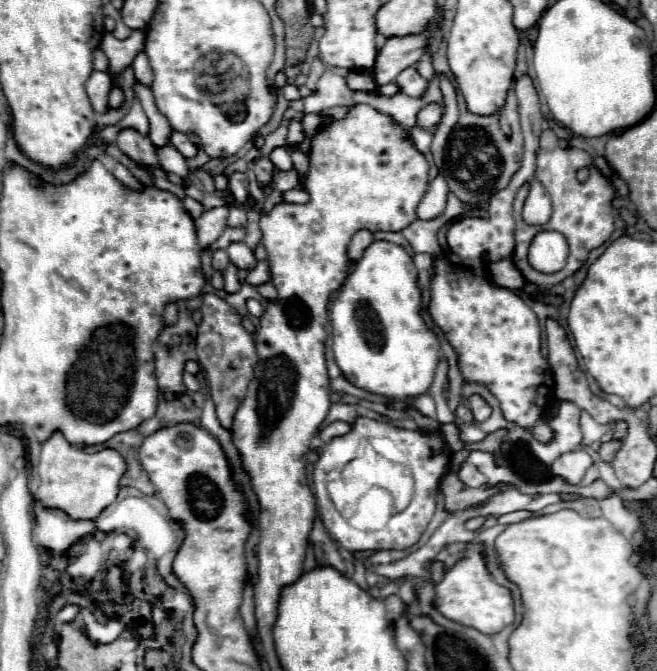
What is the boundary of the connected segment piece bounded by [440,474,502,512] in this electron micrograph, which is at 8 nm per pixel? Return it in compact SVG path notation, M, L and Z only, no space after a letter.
M446 474L440 490L444 494L446 500L446 510L448 512L456 512L456 510L464 510L468 506L476 506L480 502L484 502L486 498L490 498L492 494L496 494L502 486L498 488L464 488L462 482L458 480L456 474Z

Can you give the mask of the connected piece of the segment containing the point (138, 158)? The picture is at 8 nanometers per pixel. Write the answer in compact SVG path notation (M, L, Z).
M126 128L126 130L118 132L116 144L136 164L140 164L140 166L144 166L148 170L154 170L158 166L156 150L154 150L154 144L150 142L148 136L142 136L140 132Z

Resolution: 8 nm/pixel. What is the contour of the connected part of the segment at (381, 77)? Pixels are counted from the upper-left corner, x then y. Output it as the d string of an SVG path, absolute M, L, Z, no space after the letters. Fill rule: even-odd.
M428 28L422 34L408 34L408 36L392 36L386 38L386 44L378 52L376 66L374 66L374 78L376 82L388 84L392 82L404 68L414 66L418 58L424 52L424 46L432 40L432 28Z

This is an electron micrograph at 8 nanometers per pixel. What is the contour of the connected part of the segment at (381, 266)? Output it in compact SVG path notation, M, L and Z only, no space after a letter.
M374 242L370 244L362 258L354 262L354 272L344 280L340 294L332 302L330 322L332 322L332 350L336 364L340 366L346 380L352 384L388 398L410 400L420 394L426 394L440 360L440 344L432 330L424 326L420 316L422 296L416 286L416 268L412 258L404 248L392 242Z

